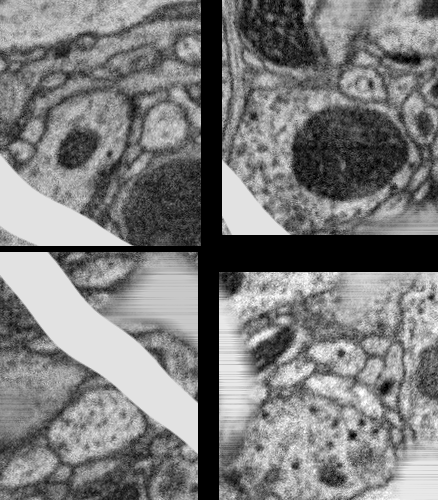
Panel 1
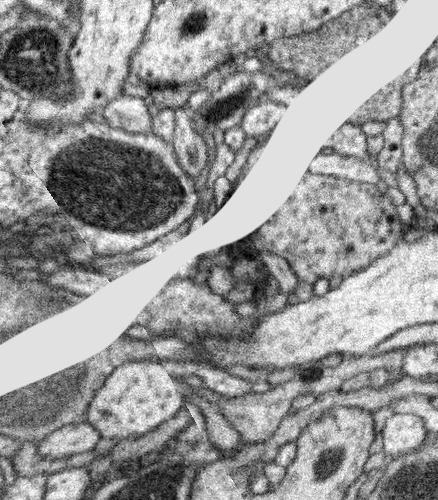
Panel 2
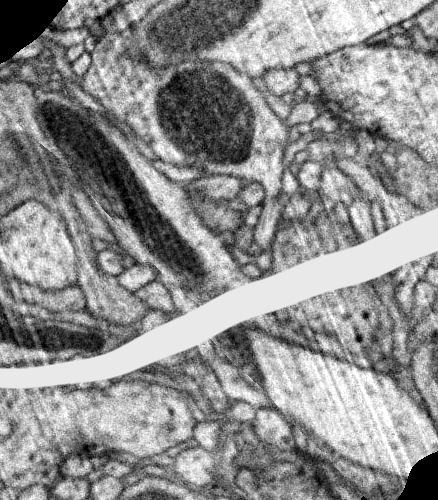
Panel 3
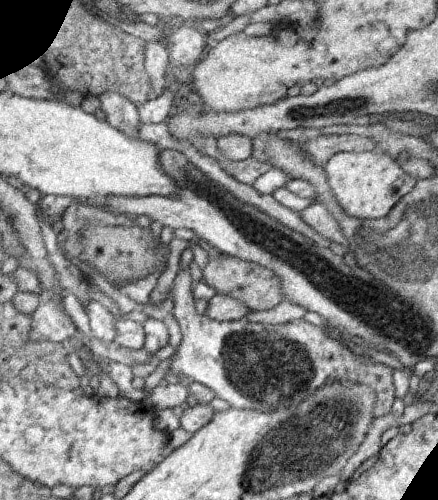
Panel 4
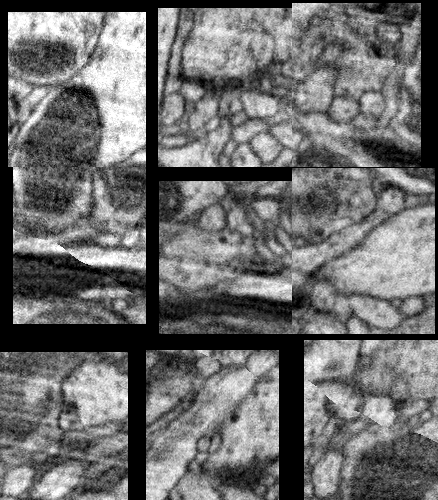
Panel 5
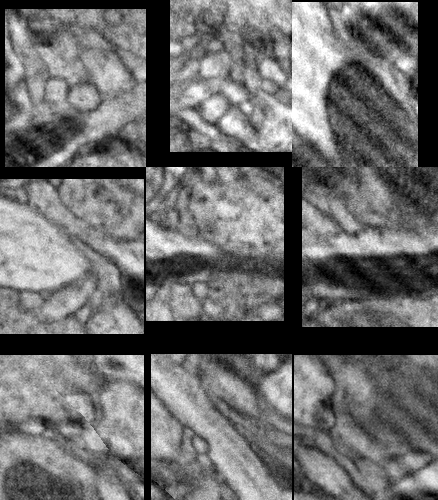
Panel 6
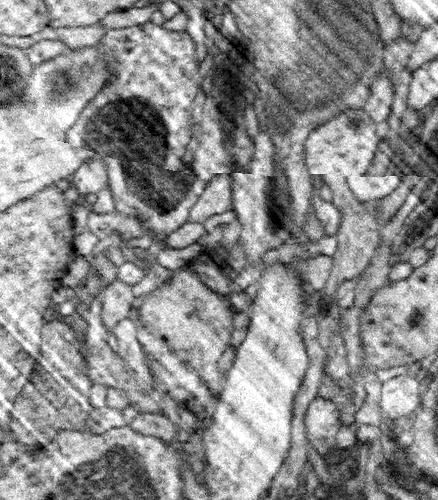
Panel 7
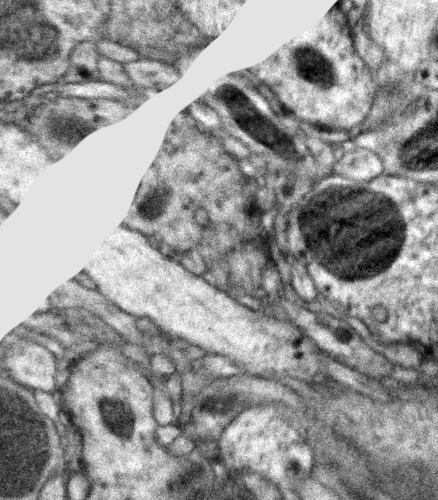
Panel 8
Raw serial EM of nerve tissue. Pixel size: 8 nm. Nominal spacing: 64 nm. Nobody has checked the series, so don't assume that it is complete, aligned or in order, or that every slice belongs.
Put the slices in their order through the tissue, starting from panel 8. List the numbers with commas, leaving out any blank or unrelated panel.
8, 1, 2, 7, 3, 4, 5, 6

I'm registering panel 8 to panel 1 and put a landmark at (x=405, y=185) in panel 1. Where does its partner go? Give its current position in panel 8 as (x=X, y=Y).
(x=292, y=250)

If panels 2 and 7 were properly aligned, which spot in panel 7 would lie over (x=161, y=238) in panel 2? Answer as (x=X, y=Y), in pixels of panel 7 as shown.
(x=210, y=190)

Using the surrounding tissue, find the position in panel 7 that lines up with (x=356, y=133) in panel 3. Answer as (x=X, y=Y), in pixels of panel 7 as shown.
(x=69, y=270)

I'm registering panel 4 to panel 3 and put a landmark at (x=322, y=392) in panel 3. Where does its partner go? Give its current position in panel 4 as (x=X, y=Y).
(x=107, y=162)

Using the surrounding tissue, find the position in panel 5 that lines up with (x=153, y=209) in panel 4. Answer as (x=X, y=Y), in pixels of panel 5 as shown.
(x=306, y=255)

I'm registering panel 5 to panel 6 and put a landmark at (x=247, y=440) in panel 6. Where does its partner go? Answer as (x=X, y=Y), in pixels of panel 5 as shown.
(x=155, y=439)

